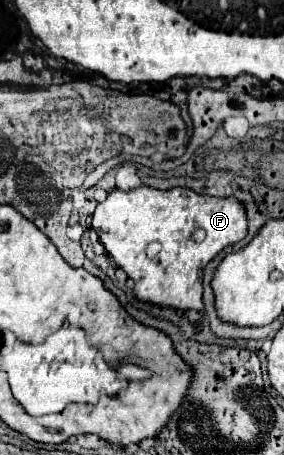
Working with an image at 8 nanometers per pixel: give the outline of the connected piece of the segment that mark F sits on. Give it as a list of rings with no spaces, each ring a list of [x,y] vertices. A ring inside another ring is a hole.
[[[139,186],[129,192],[115,188],[109,192],[105,202],[97,204],[91,228],[97,232],[101,244],[111,254],[115,264],[123,268],[131,280],[135,280],[135,294],[139,300],[161,306],[173,306],[179,310],[203,310],[203,268],[225,246],[235,244],[247,236],[245,208],[241,208],[237,200],[201,196],[189,188],[157,190],[149,186]]]

